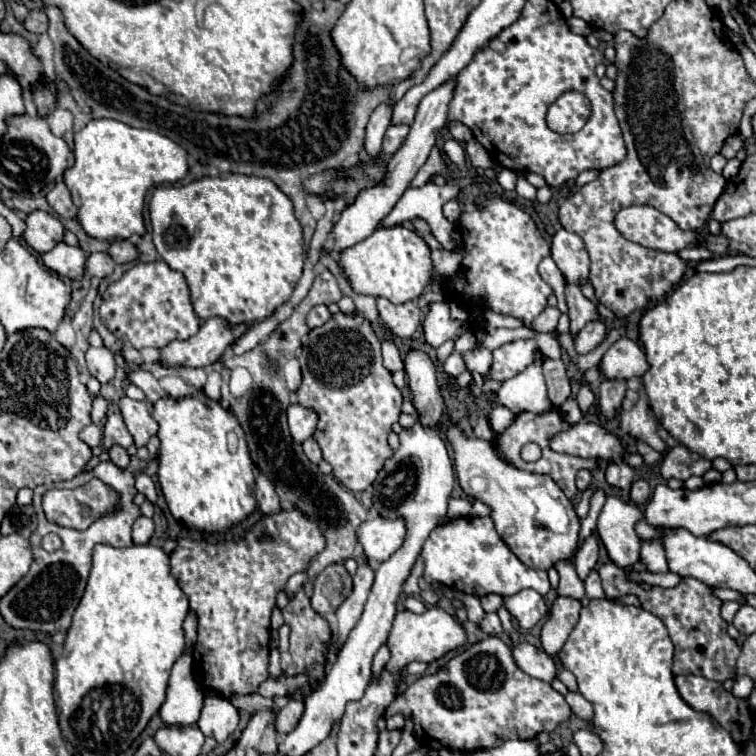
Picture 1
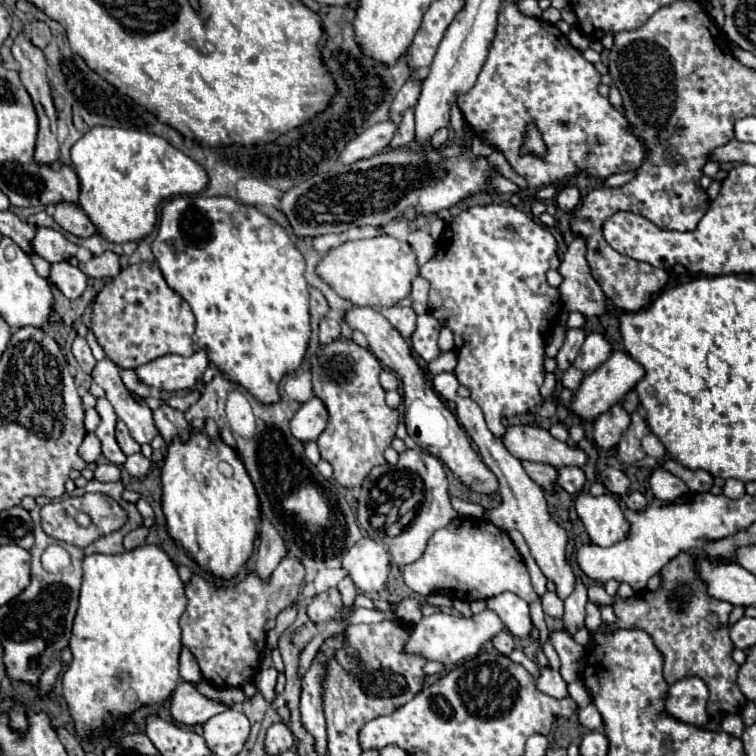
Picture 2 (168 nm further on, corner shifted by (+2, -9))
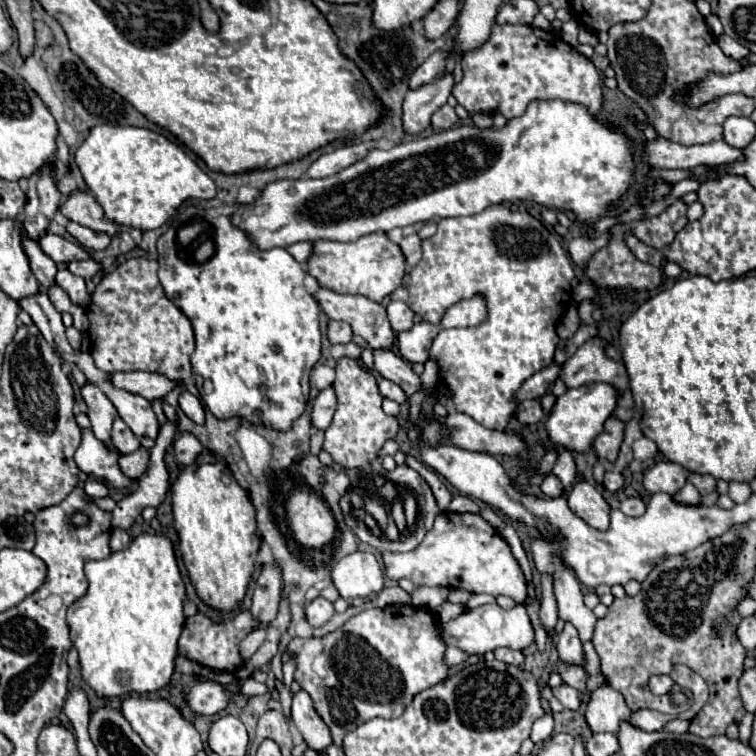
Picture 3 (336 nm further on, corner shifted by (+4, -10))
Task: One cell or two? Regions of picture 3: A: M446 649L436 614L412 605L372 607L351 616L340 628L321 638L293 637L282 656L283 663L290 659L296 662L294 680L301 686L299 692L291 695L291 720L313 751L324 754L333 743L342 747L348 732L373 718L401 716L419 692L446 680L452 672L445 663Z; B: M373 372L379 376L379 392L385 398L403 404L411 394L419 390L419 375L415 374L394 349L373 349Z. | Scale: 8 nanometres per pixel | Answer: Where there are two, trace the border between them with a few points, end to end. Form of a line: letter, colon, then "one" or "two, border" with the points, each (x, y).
A: two, border (300, 690), (302, 689), (312, 701), (314, 711), (327, 726), (333, 742)
B: two, border (379, 377), (382, 376), (394, 381), (407, 397)

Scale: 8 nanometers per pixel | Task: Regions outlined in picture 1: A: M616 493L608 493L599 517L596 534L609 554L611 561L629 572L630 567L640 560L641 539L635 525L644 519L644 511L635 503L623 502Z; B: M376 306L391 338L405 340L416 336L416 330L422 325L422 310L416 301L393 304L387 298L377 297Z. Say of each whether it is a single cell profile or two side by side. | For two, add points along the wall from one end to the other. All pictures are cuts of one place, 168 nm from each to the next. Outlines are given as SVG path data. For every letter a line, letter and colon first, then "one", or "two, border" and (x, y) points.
A: one
B: one

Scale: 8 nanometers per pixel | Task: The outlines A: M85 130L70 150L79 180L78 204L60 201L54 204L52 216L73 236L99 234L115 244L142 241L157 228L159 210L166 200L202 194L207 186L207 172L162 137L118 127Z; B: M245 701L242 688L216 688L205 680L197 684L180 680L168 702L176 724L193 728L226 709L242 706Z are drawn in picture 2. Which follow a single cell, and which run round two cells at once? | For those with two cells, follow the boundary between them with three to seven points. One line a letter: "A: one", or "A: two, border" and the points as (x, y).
A: two, border (78, 204), (93, 225), (96, 233)
B: two, border (194, 684), (196, 690), (201, 694), (229, 707)

